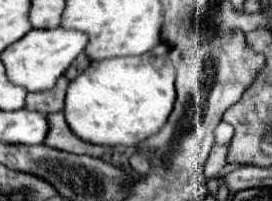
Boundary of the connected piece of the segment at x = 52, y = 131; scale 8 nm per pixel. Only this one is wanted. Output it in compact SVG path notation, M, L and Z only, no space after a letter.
M51 113L47 115L49 119L49 133L45 143L53 149L61 149L61 151L69 151L75 155L93 155L93 157L103 157L105 153L109 153L109 147L103 145L93 145L87 143L83 139L79 139L67 125L65 115L63 113Z

